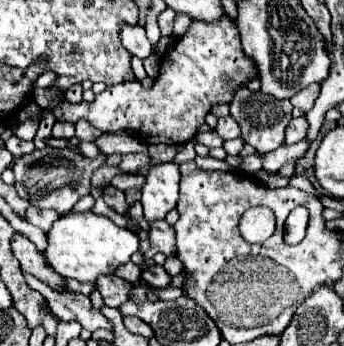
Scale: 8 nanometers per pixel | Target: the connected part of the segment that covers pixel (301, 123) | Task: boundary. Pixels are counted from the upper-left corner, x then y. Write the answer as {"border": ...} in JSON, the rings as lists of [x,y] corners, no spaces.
{"border":[[[303,116],[303,118],[293,118],[293,120],[289,122],[287,132],[285,132],[287,144],[301,142],[301,140],[305,138],[305,134],[307,134],[307,128],[309,128],[309,124],[307,124],[307,118],[305,118],[305,116]]]}

